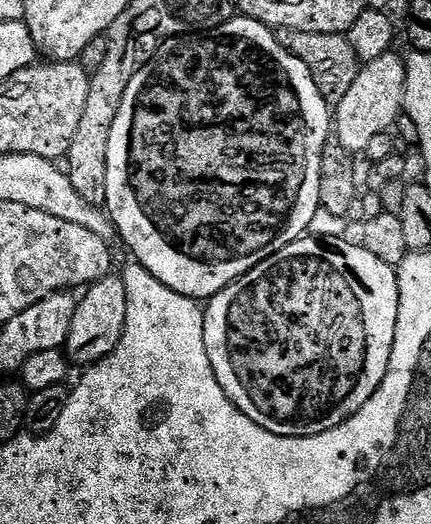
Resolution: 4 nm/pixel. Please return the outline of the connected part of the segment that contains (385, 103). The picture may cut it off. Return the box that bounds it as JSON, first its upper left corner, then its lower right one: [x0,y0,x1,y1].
[333,52,407,155]

